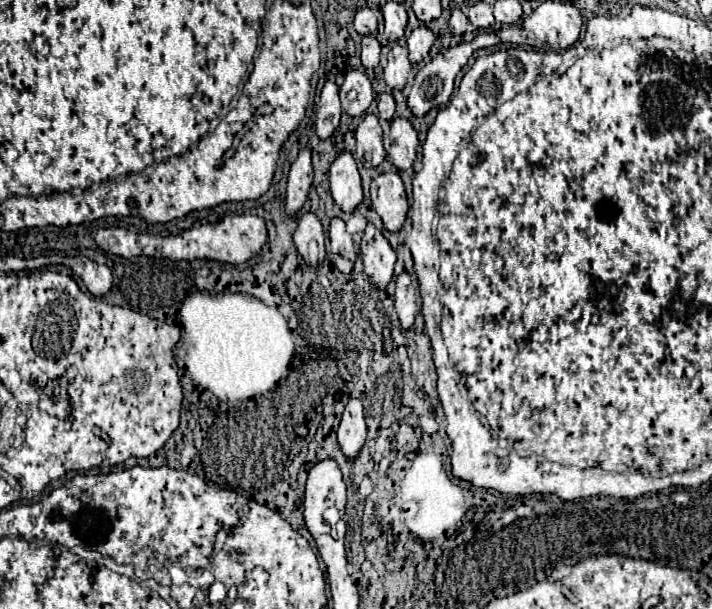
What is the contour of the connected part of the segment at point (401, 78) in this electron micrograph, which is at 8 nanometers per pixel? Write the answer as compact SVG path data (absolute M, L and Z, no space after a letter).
M395 44L389 54L387 54L387 66L383 70L385 74L385 82L389 88L397 88L401 90L407 82L407 76L411 72L411 62L407 58L407 48L401 44Z

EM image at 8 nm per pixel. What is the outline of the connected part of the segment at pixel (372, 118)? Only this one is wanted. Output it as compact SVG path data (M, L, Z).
M367 112L361 120L361 124L355 130L357 138L357 158L365 168L375 168L383 162L385 150L383 150L383 130L379 126L379 120L375 114Z

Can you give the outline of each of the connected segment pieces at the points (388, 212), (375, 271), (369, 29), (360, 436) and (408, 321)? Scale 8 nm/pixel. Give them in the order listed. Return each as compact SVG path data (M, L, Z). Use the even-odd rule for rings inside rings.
M383 172L371 182L371 202L389 232L401 230L409 204L399 172Z
M367 224L365 228L361 240L361 258L365 264L365 274L371 278L371 282L379 288L385 288L393 276L395 250L373 224Z
M363 8L355 14L355 30L363 36L363 34L375 34L377 32L377 16L371 8Z
M351 398L343 410L343 418L337 430L339 446L347 458L355 458L365 442L367 426L363 416L363 402L357 398Z
M407 272L397 276L397 292L395 292L395 310L399 314L401 326L409 328L415 320L417 314L417 304L415 304L415 288L411 282L411 276Z

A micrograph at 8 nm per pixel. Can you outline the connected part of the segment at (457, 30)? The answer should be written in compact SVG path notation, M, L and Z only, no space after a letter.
M455 8L451 12L451 18L449 18L449 30L451 30L451 34L465 34L469 28L471 28L471 22L467 20L467 16L459 8Z

